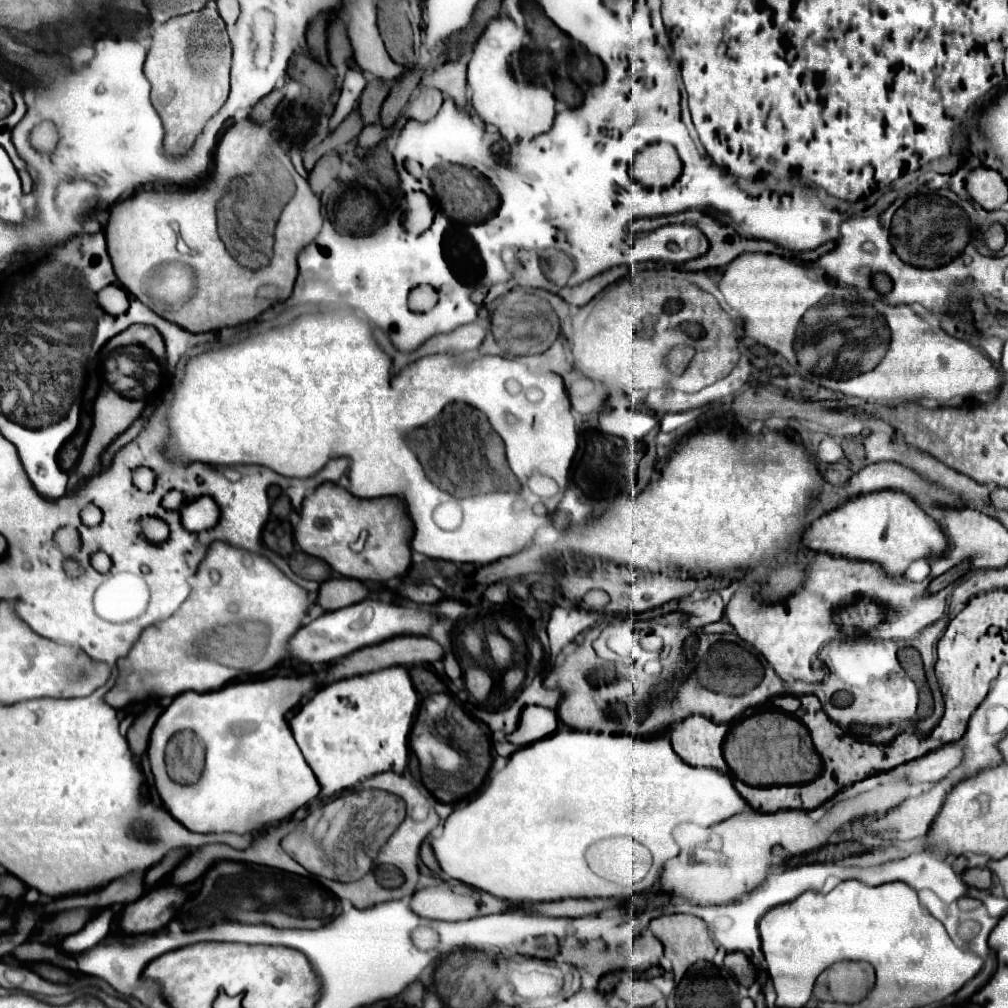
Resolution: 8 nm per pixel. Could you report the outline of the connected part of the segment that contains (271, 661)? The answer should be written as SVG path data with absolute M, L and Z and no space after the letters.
M213 542L207 550L205 560L199 564L197 572L189 580L191 594L181 604L181 608L163 622L153 624L141 638L133 644L125 660L117 660L119 678L117 684L107 692L105 700L115 708L125 708L133 702L147 700L147 696L175 698L183 692L213 692L223 688L227 682L239 676L239 670L209 662L193 652L191 640L195 642L205 632L213 630L215 624L223 626L235 620L257 620L269 628L269 640L263 658L247 670L247 674L263 674L289 658L289 640L303 626L313 602L305 588L289 580L269 558L241 550L227 542Z

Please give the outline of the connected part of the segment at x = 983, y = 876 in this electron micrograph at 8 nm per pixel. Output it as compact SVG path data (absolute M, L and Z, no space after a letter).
M967 868L961 872L961 880L973 888L989 888L991 886L991 872L987 868Z

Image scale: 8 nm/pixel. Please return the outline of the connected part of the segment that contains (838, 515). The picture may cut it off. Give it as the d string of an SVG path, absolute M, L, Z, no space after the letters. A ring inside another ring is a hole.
M881 490L849 498L839 508L815 518L805 530L803 542L815 552L875 562L889 576L903 576L911 562L943 556L949 548L949 538L945 538L941 526L925 514L909 494L897 490Z

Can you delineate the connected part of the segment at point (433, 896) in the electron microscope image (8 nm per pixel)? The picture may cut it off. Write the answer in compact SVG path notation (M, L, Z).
M445 878L439 886L433 888L423 888L417 890L413 900L411 900L411 908L413 912L417 912L419 916L431 918L431 920L469 920L475 916L483 916L483 914L501 914L501 912L509 912L509 910L517 910L517 902L509 902L509 900L501 900L495 898L489 892L481 892L473 886L461 884L453 878Z

